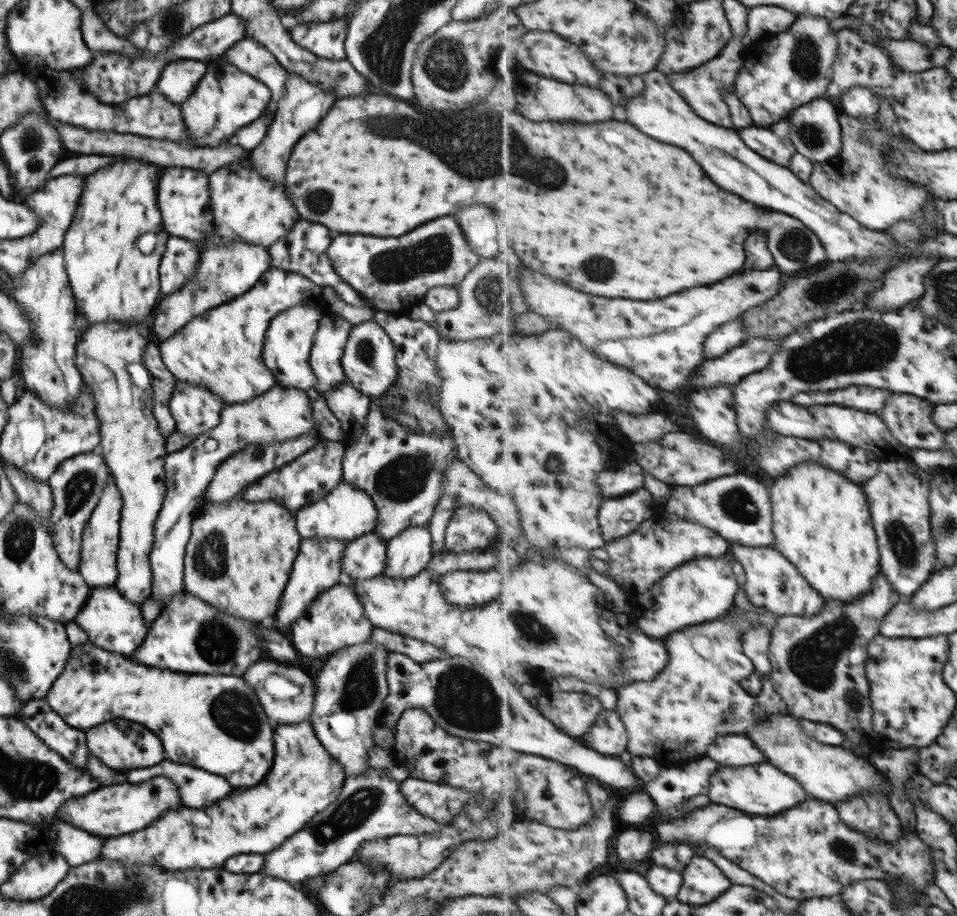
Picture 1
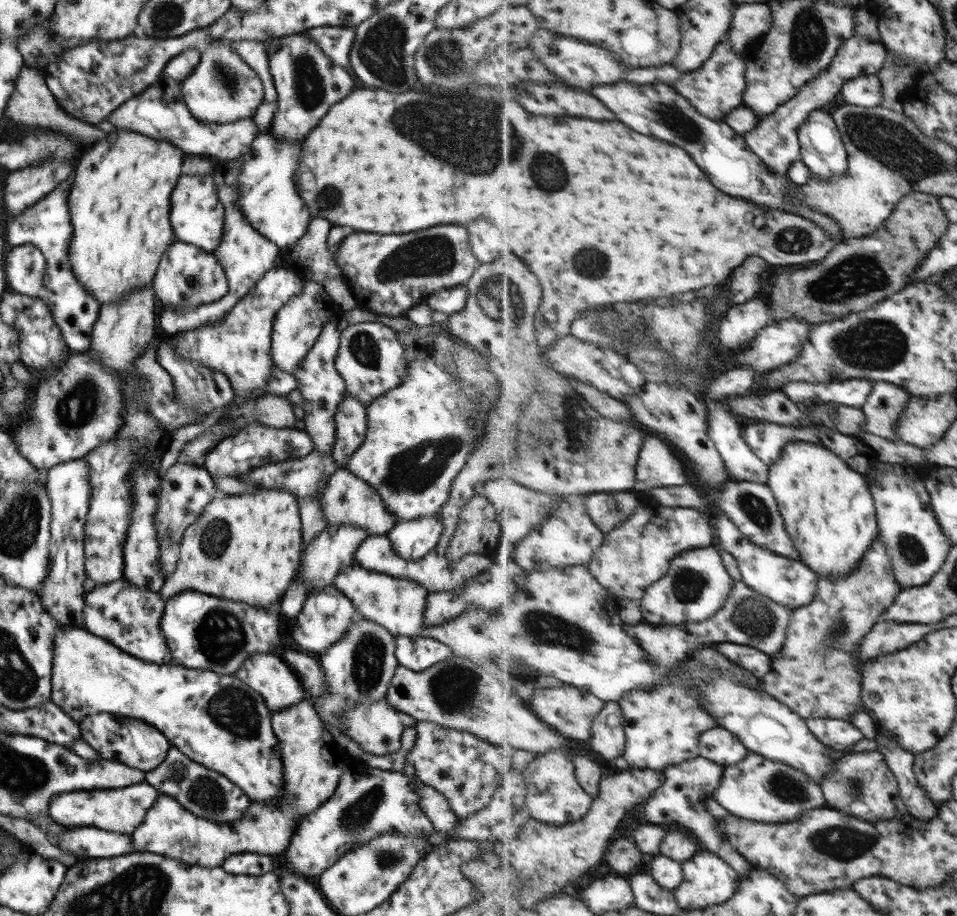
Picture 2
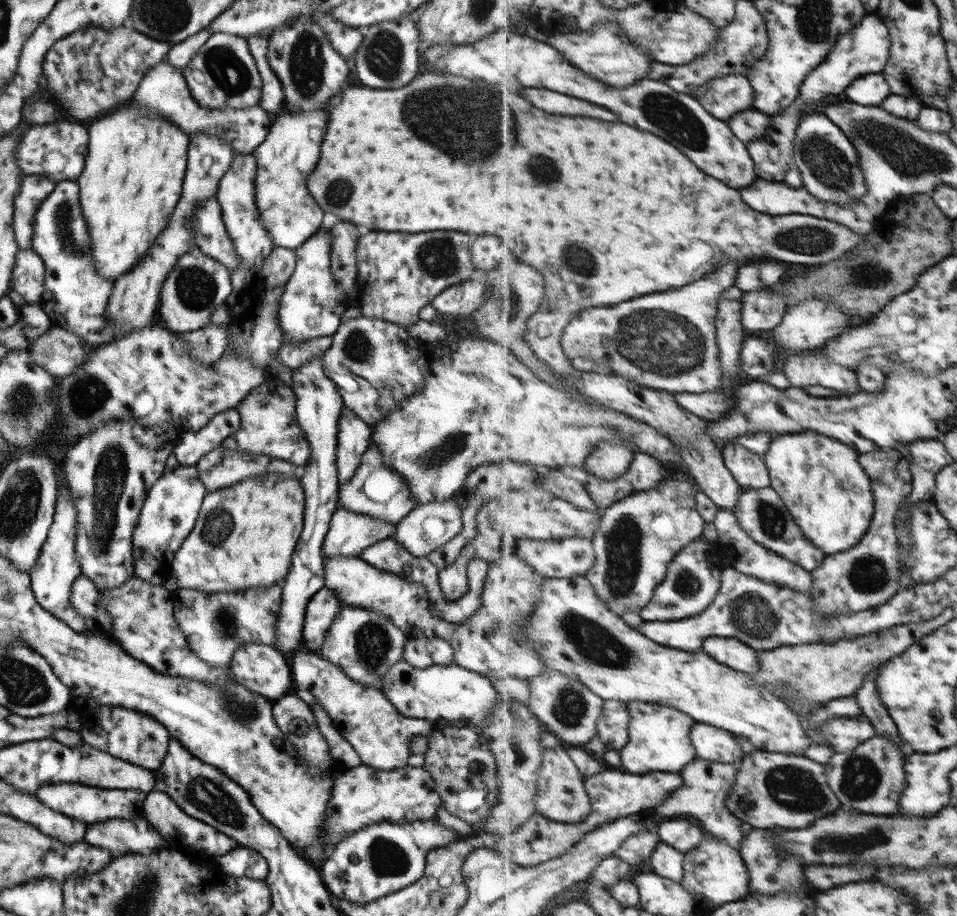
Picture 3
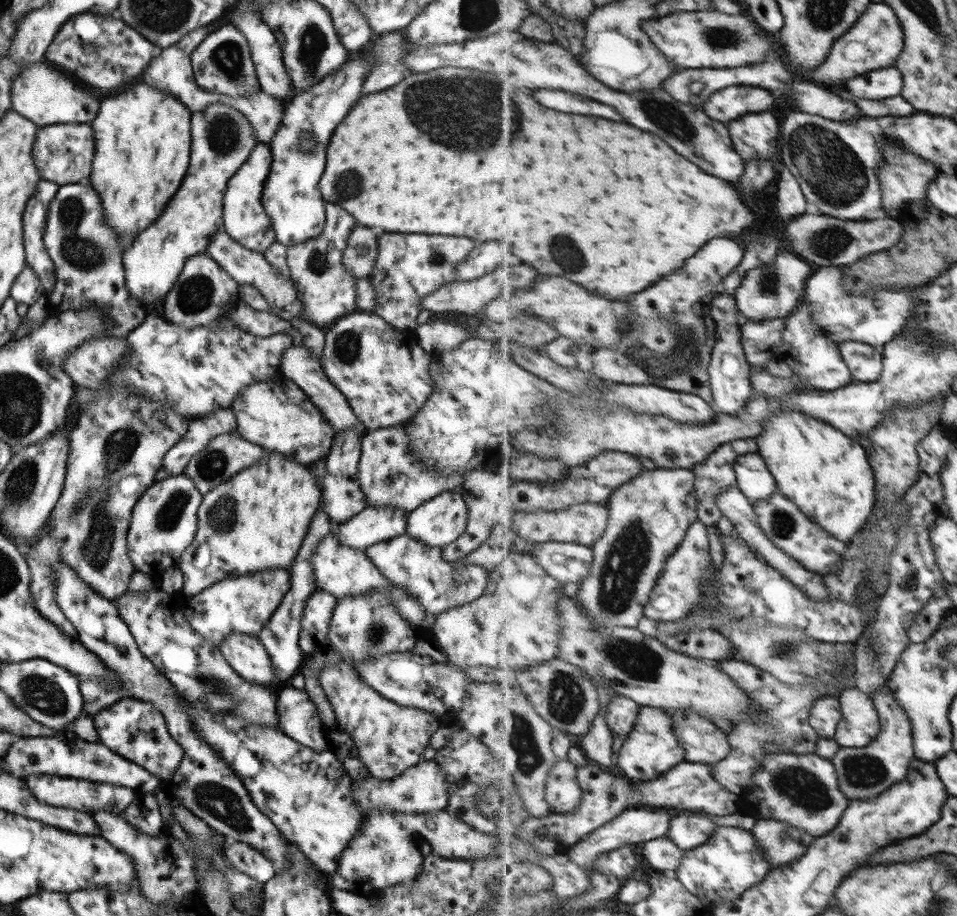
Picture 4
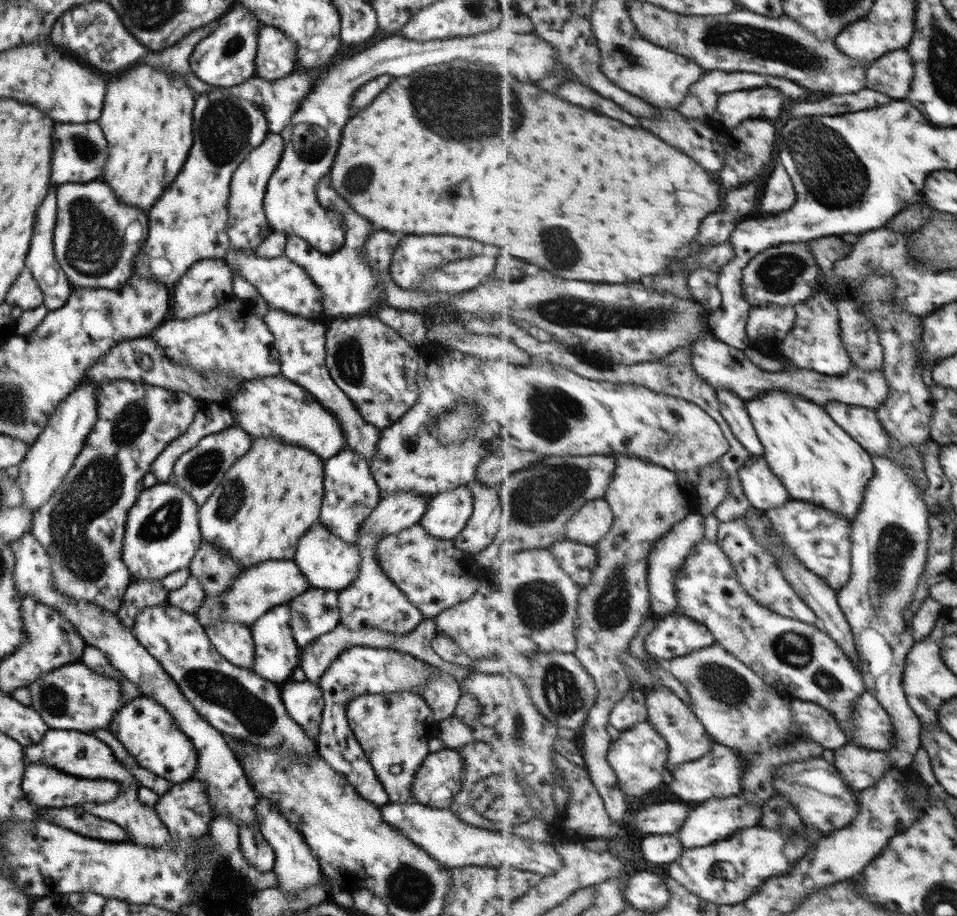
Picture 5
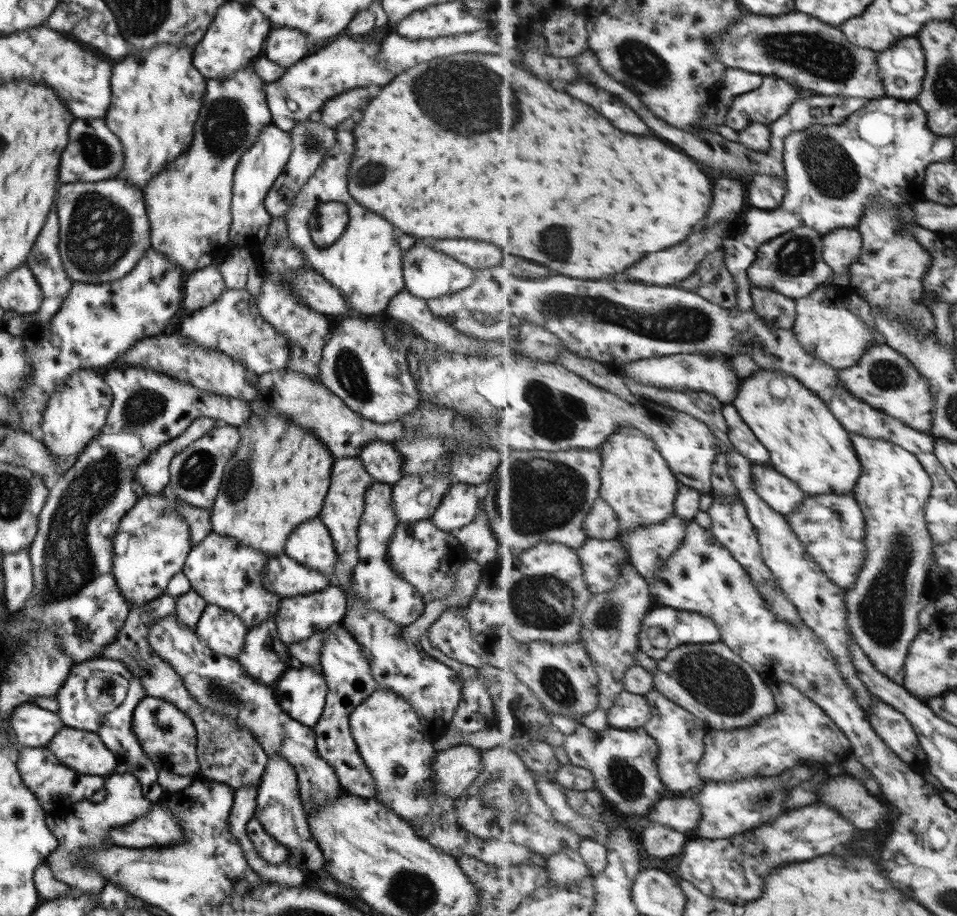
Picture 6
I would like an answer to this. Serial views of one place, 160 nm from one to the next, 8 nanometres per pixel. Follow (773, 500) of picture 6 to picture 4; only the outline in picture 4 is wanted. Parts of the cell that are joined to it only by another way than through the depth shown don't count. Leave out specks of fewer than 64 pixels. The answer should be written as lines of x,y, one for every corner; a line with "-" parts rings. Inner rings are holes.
748,453
739,456
734,464
738,488
750,500
765,500
773,493
779,492
777,480
773,477
768,465
759,453

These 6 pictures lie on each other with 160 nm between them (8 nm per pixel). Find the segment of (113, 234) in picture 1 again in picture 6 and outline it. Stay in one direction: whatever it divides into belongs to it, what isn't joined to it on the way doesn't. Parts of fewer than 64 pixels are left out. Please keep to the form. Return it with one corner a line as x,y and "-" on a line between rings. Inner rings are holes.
162,42
149,50
125,56
111,72
111,104
102,118
108,129
119,138
123,148
123,168
117,179
143,190
149,180
163,170
165,164
175,160
191,142
191,128
197,120
205,92
205,78
195,70
191,62
191,46
175,46

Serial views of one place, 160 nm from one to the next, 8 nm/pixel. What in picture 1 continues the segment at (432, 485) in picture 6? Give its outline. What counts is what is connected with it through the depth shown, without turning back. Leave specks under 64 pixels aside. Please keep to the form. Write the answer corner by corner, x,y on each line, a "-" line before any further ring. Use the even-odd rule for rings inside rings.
305,538
300,543
298,554
292,562
292,569
278,600
273,614
274,626
280,632
289,632
290,626
306,610
309,603
326,588
343,581
341,560
345,554
347,541
334,538

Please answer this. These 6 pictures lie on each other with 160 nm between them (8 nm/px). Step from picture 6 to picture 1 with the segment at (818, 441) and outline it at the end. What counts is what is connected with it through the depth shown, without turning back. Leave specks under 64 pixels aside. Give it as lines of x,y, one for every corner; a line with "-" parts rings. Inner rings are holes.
820,462
804,463
783,477
777,478
770,488
773,505
773,532
776,541
772,548
791,561
815,590
827,600
851,602
872,592
883,566
880,563
880,543
872,519
864,488
851,479
835,474

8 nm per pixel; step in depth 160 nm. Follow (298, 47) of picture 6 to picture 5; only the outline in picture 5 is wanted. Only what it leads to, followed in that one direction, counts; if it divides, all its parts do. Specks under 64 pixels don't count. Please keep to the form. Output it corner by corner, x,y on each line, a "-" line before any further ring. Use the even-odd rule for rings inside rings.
259,25
256,34
254,77
263,81
275,81
289,75
296,68
295,51
295,43
280,30

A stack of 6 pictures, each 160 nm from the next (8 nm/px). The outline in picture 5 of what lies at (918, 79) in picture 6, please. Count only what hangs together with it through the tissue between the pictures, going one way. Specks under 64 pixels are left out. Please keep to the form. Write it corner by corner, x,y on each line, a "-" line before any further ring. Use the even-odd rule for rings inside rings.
907,48
889,52
869,64
866,88
897,100
907,100
915,78
915,65

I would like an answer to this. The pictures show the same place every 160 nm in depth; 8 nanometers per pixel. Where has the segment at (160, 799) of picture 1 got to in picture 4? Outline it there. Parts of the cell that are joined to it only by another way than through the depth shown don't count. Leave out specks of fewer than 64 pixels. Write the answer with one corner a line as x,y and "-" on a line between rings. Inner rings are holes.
29,776
25,780
29,786
31,794
49,806
63,806
63,808
73,808
73,810
83,810
91,814
95,810
105,810
111,814
119,814
127,804
133,800
134,789
119,788
119,786
105,786
105,784
91,784
91,782
81,782
81,780
71,780
71,778
59,778
57,776

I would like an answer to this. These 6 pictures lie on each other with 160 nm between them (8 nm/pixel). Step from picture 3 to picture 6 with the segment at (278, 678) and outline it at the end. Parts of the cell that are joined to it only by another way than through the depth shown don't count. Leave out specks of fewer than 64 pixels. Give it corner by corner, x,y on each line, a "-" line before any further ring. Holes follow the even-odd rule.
213,604
205,605
194,628
194,633
207,648
230,659
239,656
247,631
236,614

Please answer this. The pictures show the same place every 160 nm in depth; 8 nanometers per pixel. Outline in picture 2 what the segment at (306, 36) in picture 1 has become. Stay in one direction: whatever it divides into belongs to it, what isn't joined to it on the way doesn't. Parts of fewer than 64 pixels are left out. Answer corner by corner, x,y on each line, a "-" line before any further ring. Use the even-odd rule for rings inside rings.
321,26
307,29
303,32
318,49
333,63
345,66
353,42
354,29
331,26

